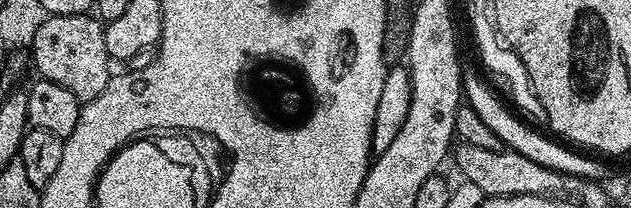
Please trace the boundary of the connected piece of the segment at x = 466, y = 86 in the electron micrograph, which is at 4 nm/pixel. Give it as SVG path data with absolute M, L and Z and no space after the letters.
M467 68L463 72L462 91L465 104L470 105L472 111L476 111L476 115L480 115L480 119L484 119L484 123L495 133L496 139L502 141L505 148L516 151L520 155L524 155L524 159L532 159L532 163L540 163L540 167L548 167L552 171L585 177L587 181L601 182L603 180L602 176L605 175L606 169L600 162L593 161L593 159L598 159L547 135L545 132L543 132L544 134L537 133L539 130L533 124L523 120L506 101L507 106L486 86L485 79L476 70Z

